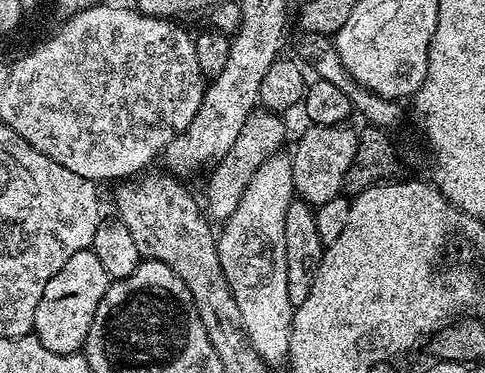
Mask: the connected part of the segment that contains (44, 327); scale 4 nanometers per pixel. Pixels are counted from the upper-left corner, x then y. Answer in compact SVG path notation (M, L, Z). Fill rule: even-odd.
M89 248L82 252L74 252L62 268L46 284L42 292L42 300L38 300L38 312L34 312L32 329L34 336L50 352L74 354L84 349L84 341L90 332L90 324L94 320L94 312L98 312L98 304L102 296L106 296L110 279L106 268L102 268L98 256Z

